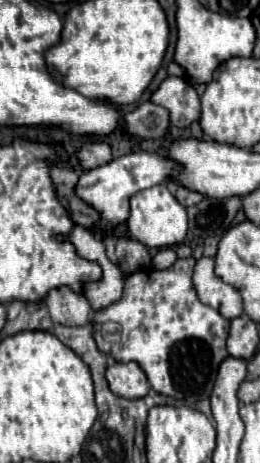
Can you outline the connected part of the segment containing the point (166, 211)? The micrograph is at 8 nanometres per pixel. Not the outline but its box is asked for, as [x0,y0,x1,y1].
[127,185,187,249]

